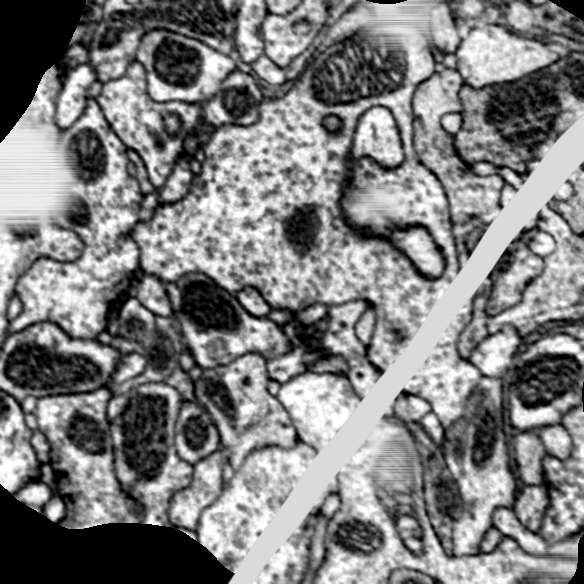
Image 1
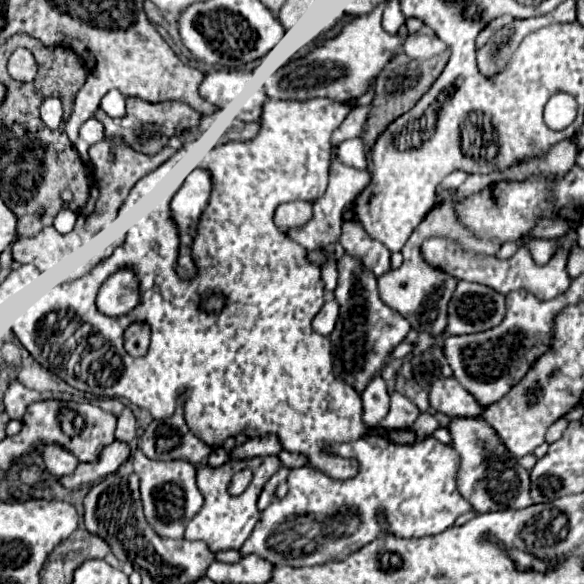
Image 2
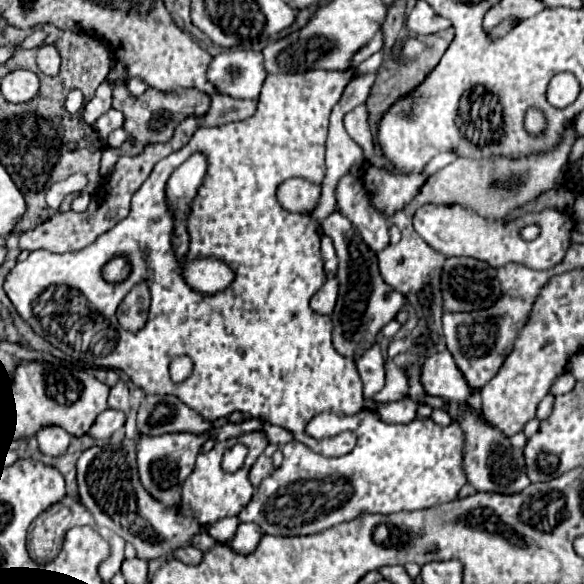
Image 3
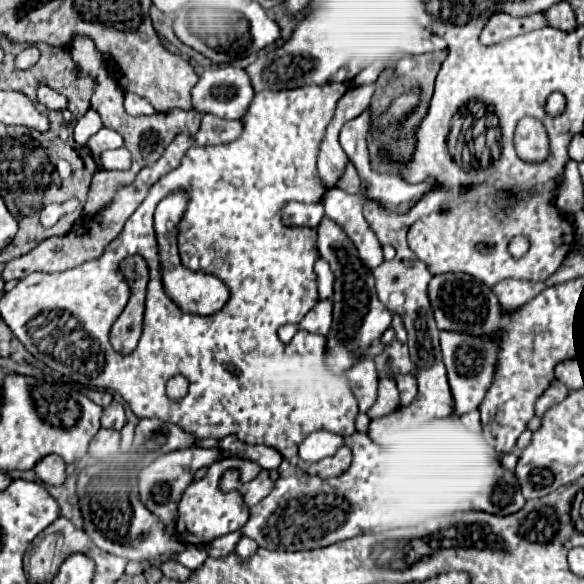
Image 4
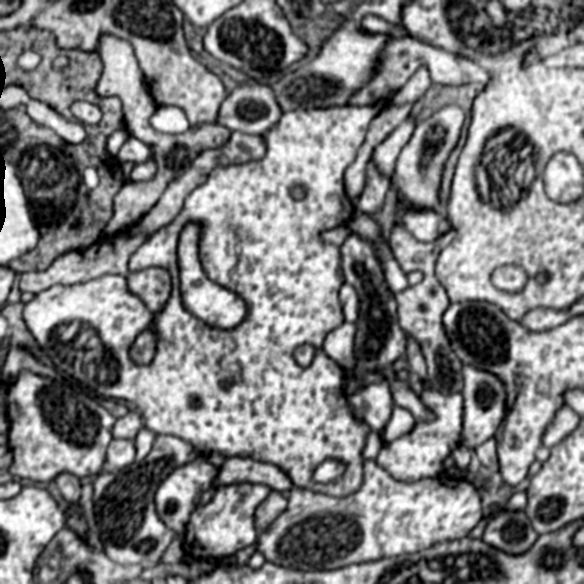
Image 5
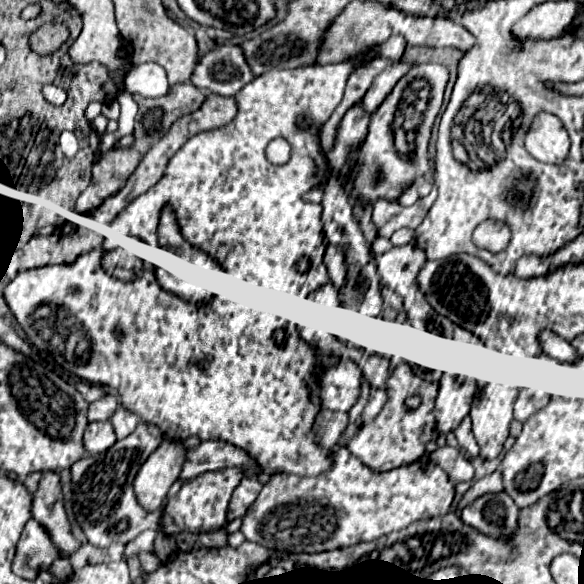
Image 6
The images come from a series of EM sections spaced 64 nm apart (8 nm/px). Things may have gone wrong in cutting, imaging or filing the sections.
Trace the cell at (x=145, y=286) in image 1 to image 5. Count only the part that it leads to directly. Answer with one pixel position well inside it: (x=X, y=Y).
(x=375, y=403)

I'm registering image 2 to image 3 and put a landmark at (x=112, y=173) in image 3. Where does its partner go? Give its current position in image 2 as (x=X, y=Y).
(x=98, y=189)

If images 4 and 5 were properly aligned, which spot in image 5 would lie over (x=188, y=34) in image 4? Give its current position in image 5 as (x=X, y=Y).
(x=222, y=50)

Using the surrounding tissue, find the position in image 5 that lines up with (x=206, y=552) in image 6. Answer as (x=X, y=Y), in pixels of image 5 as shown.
(x=229, y=569)

